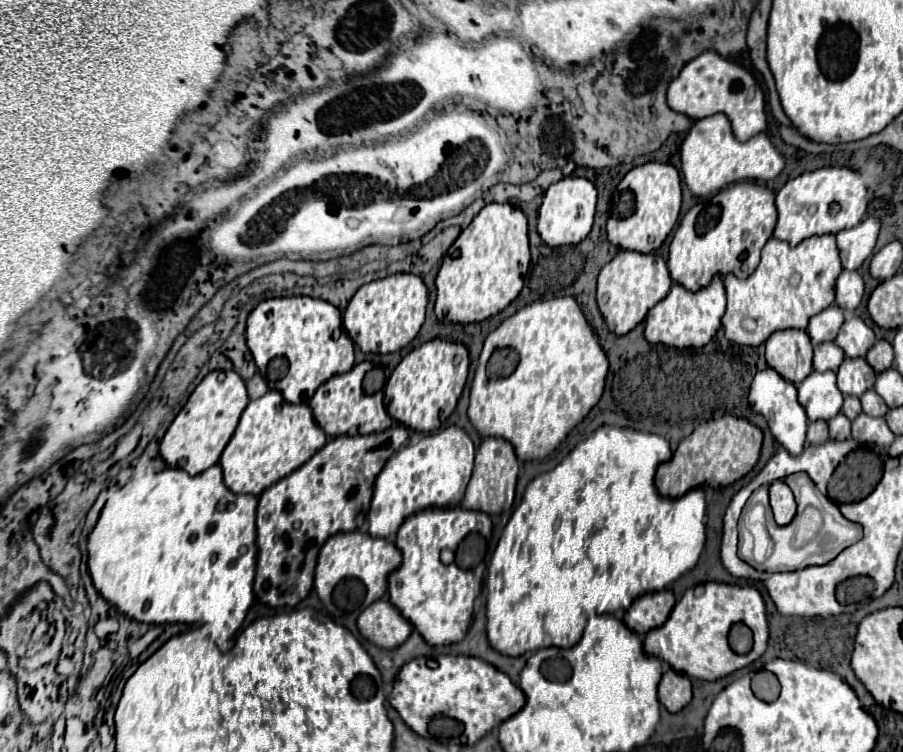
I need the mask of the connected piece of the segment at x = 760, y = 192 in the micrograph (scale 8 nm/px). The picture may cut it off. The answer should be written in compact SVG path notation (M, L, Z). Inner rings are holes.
M755 182L731 184L719 194L699 200L681 218L669 246L667 268L673 282L697 292L711 284L713 276L735 272L737 278L749 278L757 268L761 248L771 238L777 222L773 200L773 192Z

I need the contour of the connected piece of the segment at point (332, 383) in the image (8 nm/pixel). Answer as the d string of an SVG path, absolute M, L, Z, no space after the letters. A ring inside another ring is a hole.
M365 360L357 366L353 366L351 372L347 372L343 376L333 376L331 380L327 380L327 384L323 384L311 398L309 406L313 410L313 418L325 430L325 434L329 438L337 438L341 434L349 434L349 436L373 434L373 432L383 432L391 426L391 418L383 406L383 392L365 394L361 388L363 376L371 368L373 368L373 364L369 360Z

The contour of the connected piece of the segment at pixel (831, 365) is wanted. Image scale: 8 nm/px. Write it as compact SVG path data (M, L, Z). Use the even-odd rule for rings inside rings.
M833 342L831 344L817 344L813 348L813 368L817 372L827 372L827 370L837 372L843 358L845 358L843 350L839 346L835 346Z

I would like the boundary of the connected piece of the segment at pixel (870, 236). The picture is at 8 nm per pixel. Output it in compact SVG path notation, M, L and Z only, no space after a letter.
M867 218L861 224L841 230L837 234L837 246L841 254L841 264L845 270L857 270L865 258L873 252L879 234L879 220Z

